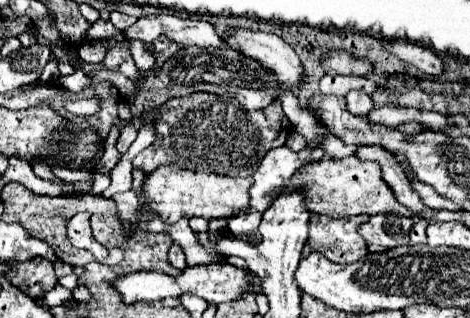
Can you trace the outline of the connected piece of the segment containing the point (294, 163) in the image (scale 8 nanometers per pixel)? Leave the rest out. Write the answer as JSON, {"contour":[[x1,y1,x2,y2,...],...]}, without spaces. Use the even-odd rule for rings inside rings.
{"contour":[[287,146,271,148,259,164,257,172,253,174,255,182,249,190,249,208,244,212,235,212,227,219,252,212,263,212,273,202,273,194,289,182,293,172,297,172,307,162,320,160,323,155,324,150,320,147,311,152,307,152,307,148,301,152,293,152]]}

